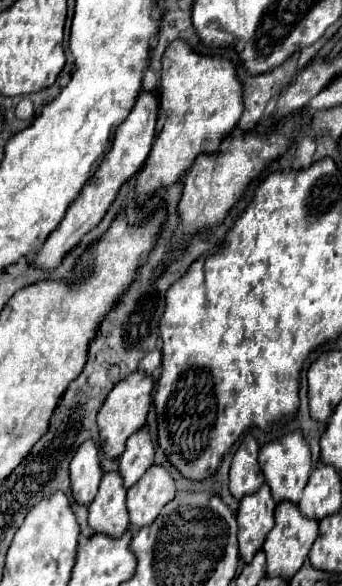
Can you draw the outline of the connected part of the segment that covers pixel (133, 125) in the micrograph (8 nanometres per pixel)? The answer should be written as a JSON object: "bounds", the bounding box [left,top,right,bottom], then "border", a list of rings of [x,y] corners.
{"bounds":[33,91,157,269],"border":[[[141,91],[133,109],[129,111],[127,119],[117,127],[115,131],[115,139],[111,145],[109,155],[105,155],[101,167],[97,169],[97,175],[93,175],[93,179],[89,179],[89,183],[85,185],[85,191],[81,191],[81,195],[73,201],[73,207],[69,207],[69,211],[65,213],[65,219],[59,223],[57,231],[53,231],[53,235],[49,235],[49,239],[45,241],[45,245],[41,247],[41,251],[35,255],[33,263],[41,269],[53,269],[61,263],[63,255],[73,249],[81,237],[91,231],[107,213],[109,205],[115,201],[119,187],[131,177],[135,175],[141,165],[145,163],[153,139],[155,139],[155,123],[157,123],[157,95],[153,91]]]}

